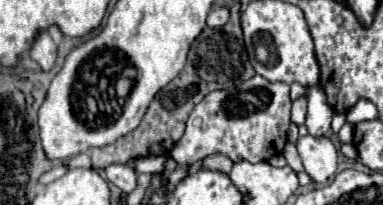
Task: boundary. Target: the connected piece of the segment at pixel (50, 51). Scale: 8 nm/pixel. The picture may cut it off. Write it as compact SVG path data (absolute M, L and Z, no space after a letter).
M40 30L34 36L32 46L28 48L28 56L32 60L36 60L42 70L50 70L54 66L54 62L56 62L56 44L52 42L52 38L48 36L46 30Z

